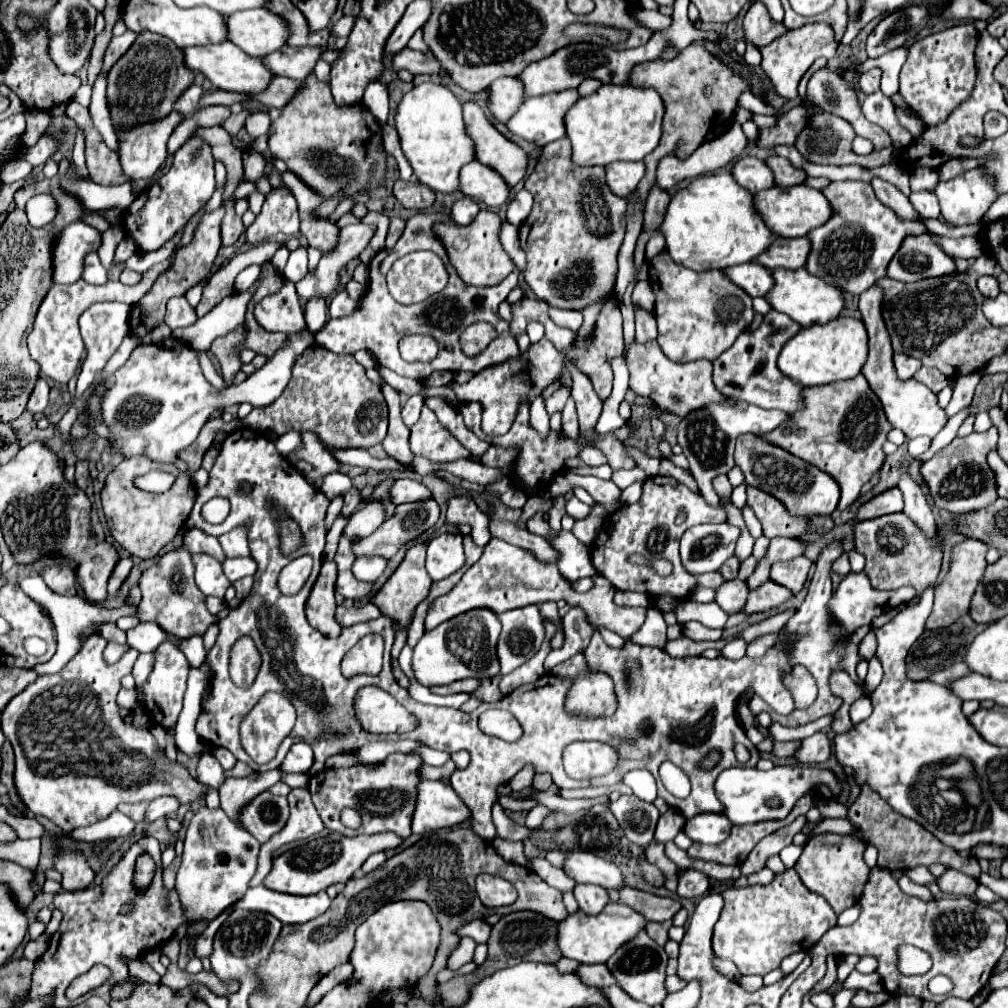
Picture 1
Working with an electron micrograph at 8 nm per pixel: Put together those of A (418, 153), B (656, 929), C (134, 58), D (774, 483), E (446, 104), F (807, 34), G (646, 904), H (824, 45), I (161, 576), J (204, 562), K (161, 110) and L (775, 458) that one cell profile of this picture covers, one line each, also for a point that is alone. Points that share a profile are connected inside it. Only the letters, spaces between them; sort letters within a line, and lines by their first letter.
A E
B
C K
D L
F H
G
I
J

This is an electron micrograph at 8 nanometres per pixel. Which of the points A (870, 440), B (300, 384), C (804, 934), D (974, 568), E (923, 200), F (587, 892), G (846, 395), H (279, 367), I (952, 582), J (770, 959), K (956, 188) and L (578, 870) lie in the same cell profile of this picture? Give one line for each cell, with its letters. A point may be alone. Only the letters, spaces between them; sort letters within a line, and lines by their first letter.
A G
B
C J
D I
E
F
H
K
L

